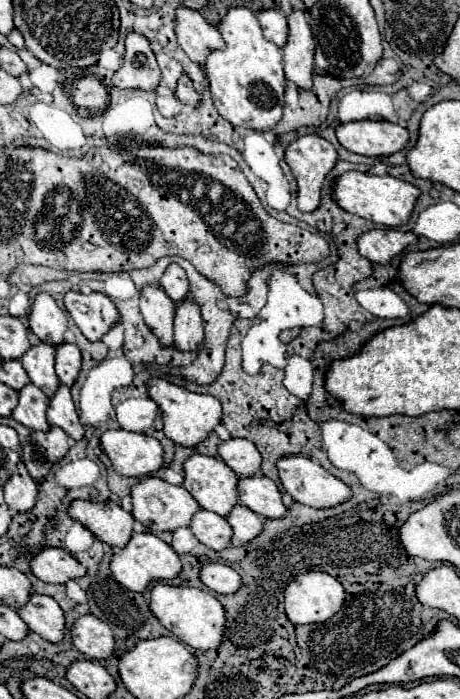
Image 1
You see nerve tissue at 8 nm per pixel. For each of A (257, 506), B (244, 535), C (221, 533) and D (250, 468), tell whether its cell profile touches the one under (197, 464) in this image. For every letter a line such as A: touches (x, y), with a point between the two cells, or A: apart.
A: touches (236, 490)
B: touches (232, 508)
C: touches (213, 511)
D: touches (228, 466)

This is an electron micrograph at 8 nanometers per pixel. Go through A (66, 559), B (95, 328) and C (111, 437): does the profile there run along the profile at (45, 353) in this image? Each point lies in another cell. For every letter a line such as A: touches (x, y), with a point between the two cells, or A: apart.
A: apart
B: apart
C: apart

